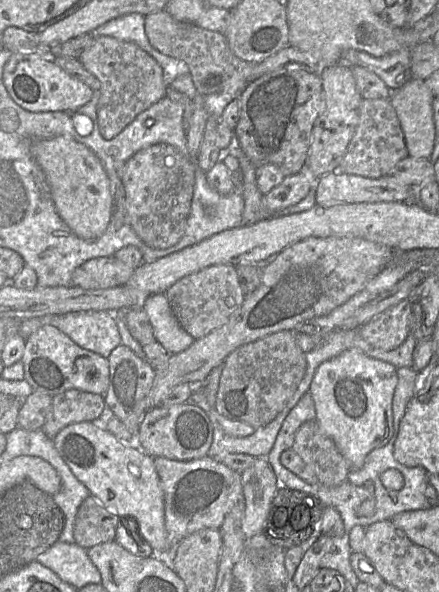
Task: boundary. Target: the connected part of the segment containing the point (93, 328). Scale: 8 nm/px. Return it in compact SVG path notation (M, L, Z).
M80 311L45 316L42 319L43 324L58 328L81 348L105 358L121 344L113 312Z

